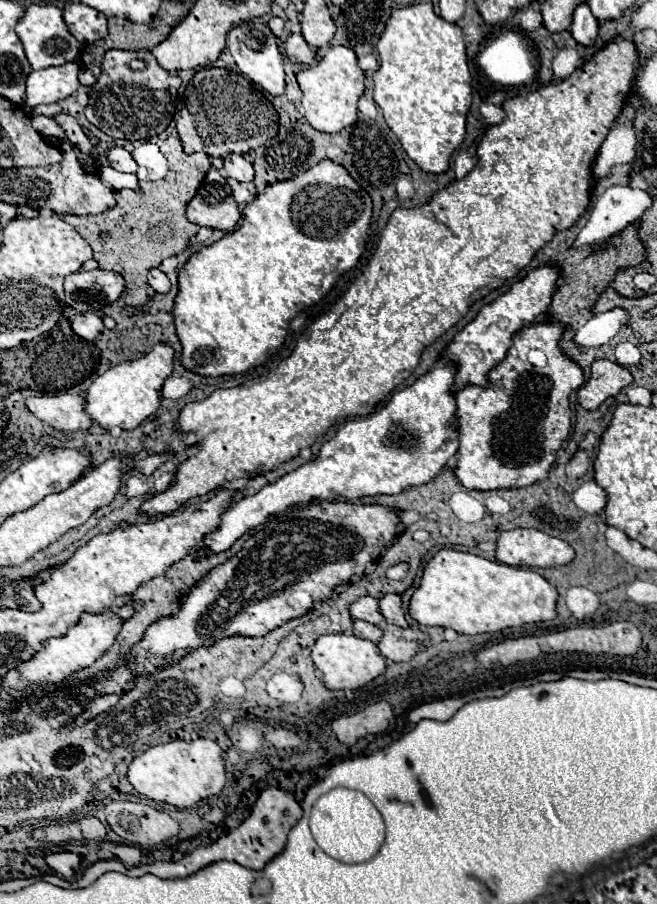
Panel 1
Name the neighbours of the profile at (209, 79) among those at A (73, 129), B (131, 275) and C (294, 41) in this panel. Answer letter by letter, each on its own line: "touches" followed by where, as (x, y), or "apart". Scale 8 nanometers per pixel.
A: apart
B: touches (194, 152)
C: apart

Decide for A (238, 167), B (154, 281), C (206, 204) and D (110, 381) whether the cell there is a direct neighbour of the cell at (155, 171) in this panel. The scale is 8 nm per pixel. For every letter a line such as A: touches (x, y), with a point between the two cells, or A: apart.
A: apart
B: apart
C: apart
D: apart

